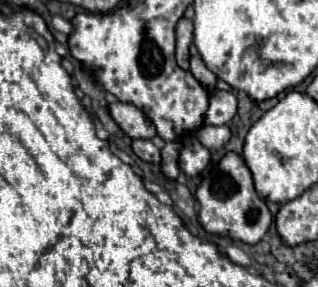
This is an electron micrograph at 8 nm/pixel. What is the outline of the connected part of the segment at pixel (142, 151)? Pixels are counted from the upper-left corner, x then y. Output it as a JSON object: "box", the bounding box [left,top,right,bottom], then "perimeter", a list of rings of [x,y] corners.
{"box":[133,140,161,162],"perimeter":[[[133,140],[133,152],[145,162],[161,162],[161,150],[151,140]]]}

